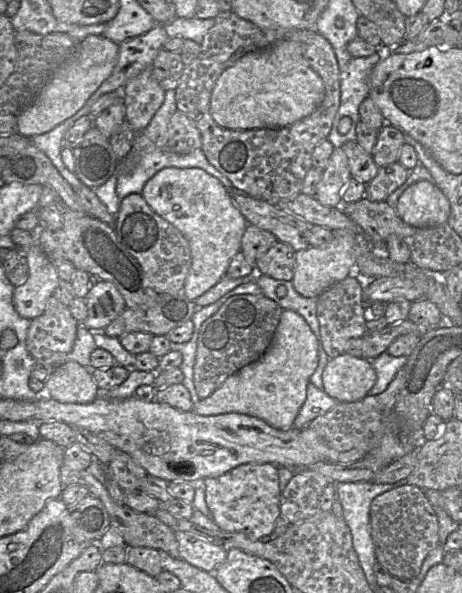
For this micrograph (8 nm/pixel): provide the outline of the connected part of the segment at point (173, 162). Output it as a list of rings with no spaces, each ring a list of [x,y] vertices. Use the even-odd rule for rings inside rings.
[[[168,91],[163,104],[152,117],[147,127],[138,135],[130,152],[119,162],[116,168],[116,172],[113,176],[118,177],[118,175],[120,175],[117,184],[117,195],[120,199],[123,199],[129,194],[141,195],[146,182],[158,171],[167,167],[200,168],[219,180],[226,189],[232,187],[230,180],[209,163],[201,149],[196,149],[185,155],[179,155],[172,152],[162,151],[156,147],[155,142],[158,137],[167,130],[170,118],[176,110],[175,91]]]

